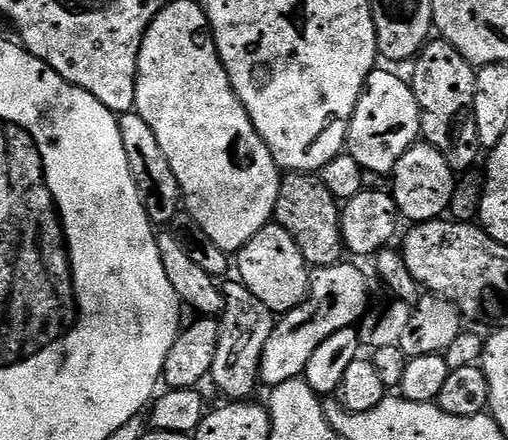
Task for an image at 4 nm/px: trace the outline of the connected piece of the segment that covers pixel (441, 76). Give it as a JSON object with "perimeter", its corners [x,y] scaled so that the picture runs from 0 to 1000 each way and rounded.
{"perimeter":[[[852,86],[835,100],[809,145],[811,209],[827,241],[827,305],[886,375],[892,393],[927,389],[939,377],[937,359],[949,352],[941,302],[933,284],[933,193],[939,155],[931,152],[894,102],[876,89]]]}

